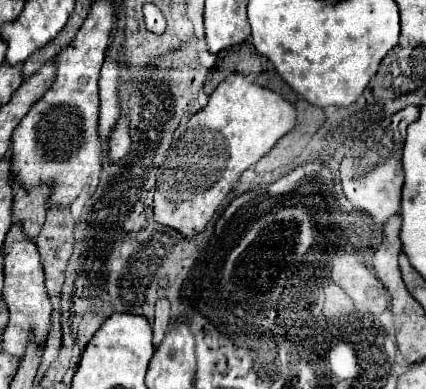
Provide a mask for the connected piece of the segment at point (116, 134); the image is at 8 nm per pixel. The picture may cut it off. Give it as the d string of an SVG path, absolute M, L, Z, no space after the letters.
M121 117L111 133L109 139L109 161L119 163L123 157L127 157L131 149L131 137L129 137L129 117Z

